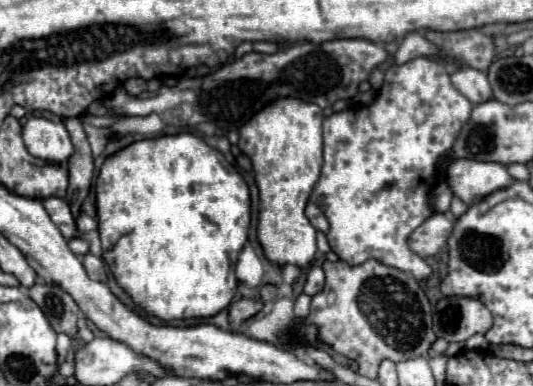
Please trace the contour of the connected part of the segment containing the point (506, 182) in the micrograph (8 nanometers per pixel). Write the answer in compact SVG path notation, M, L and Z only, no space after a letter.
M455 159L447 169L447 183L463 203L475 205L489 193L509 187L513 179L501 163Z

